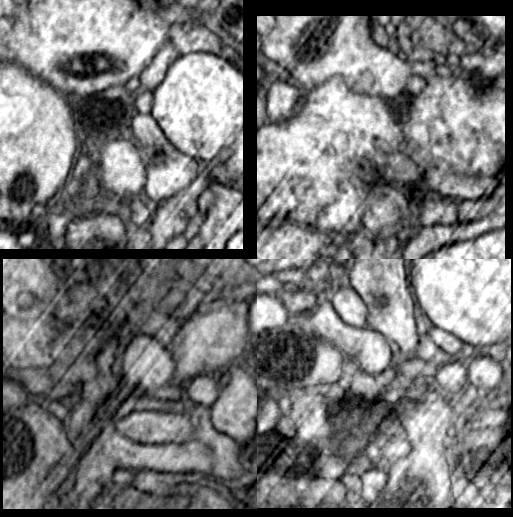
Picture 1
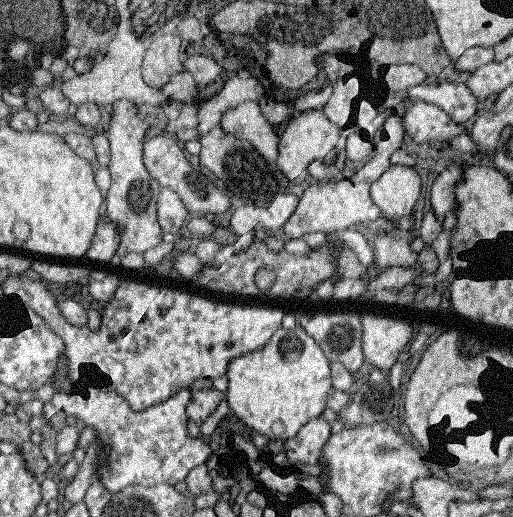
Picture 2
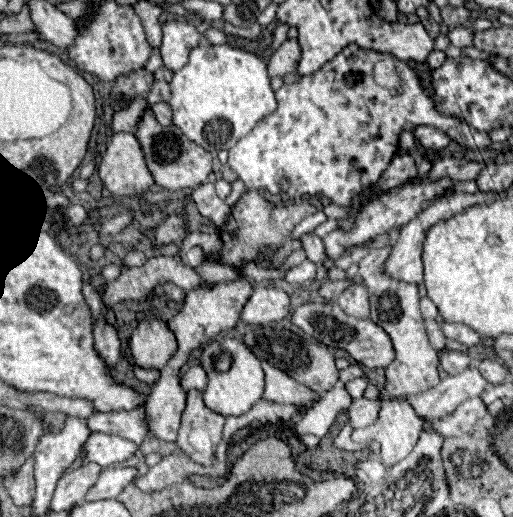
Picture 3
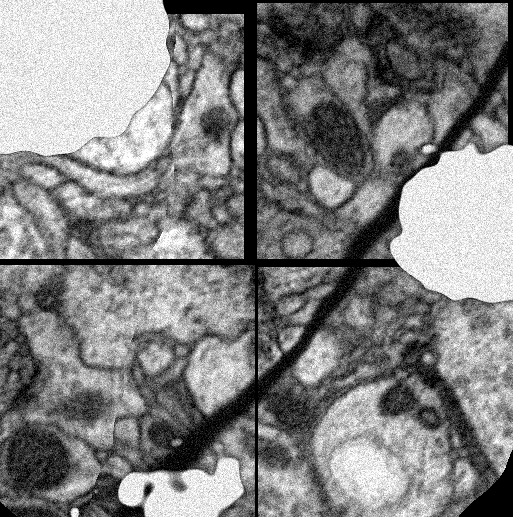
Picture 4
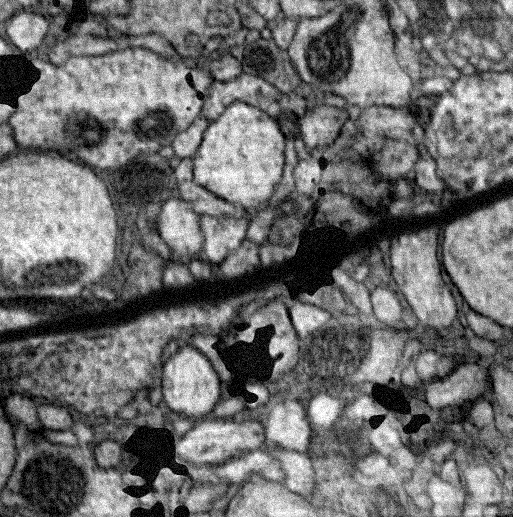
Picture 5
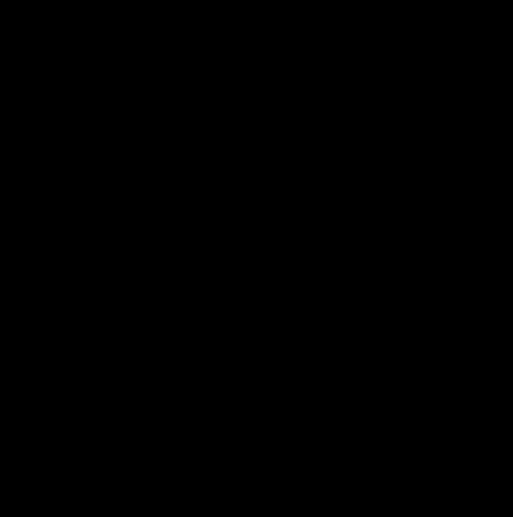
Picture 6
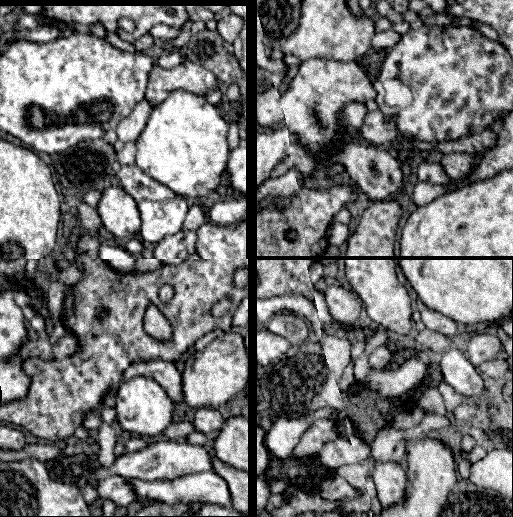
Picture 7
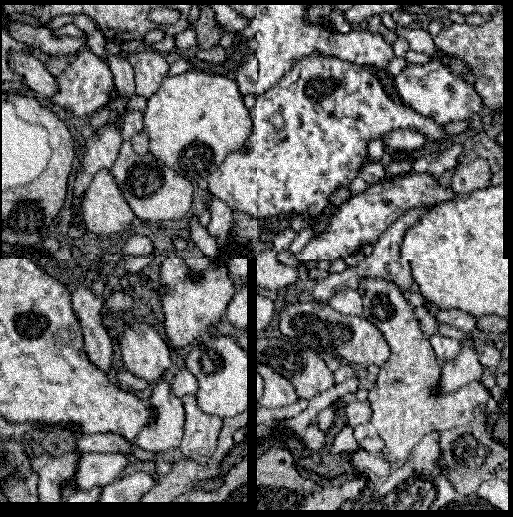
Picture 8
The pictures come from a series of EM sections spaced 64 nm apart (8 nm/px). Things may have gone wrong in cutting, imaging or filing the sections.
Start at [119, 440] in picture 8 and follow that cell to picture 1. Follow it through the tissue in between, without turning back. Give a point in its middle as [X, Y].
[143, 427]

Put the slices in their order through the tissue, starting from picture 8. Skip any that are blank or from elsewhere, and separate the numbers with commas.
8, 3, 2, 4, 1, 7, 5

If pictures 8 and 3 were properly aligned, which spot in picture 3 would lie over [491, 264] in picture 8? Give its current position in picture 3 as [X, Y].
[505, 282]

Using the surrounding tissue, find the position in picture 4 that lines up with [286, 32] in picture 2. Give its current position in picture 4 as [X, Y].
[421, 24]

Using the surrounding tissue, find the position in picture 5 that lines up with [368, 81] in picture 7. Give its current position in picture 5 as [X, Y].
[421, 128]

